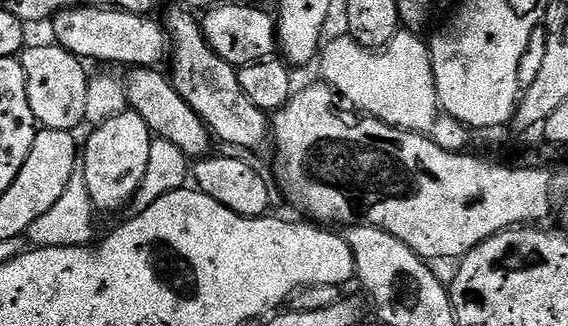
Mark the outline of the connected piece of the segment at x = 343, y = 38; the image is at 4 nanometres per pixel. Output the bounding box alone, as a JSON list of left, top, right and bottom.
[318,30,469,153]

